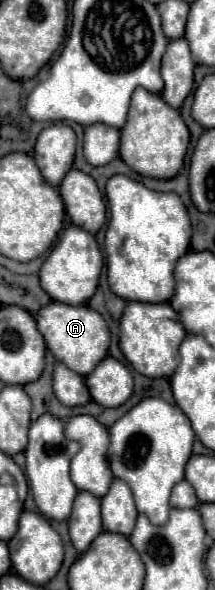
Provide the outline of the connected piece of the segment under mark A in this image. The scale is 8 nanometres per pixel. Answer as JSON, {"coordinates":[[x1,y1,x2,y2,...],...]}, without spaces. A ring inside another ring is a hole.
{"coordinates":[[49,302,37,312,35,318,37,318,39,332,43,334,51,354,59,362,69,366,73,372,81,376,89,376,89,372,93,372,93,368,107,356,111,334,109,334,107,322,103,320,99,312,87,306,69,306,61,302]]}

